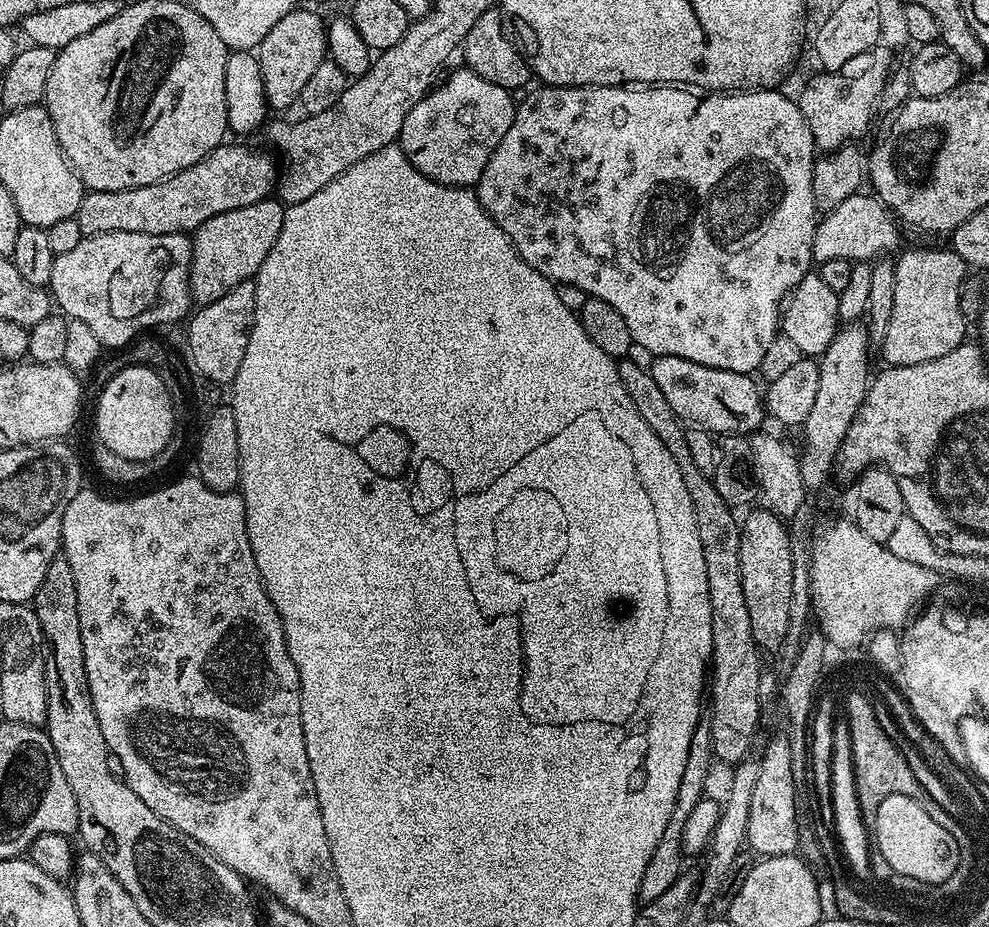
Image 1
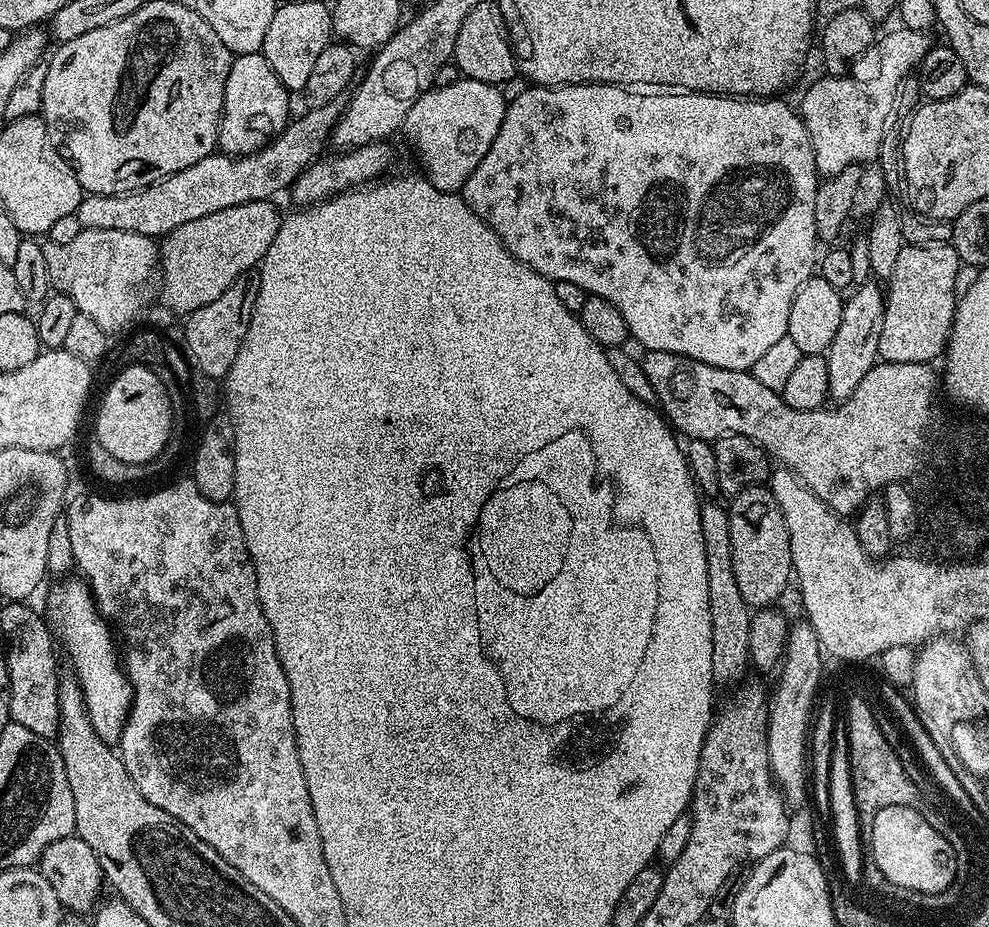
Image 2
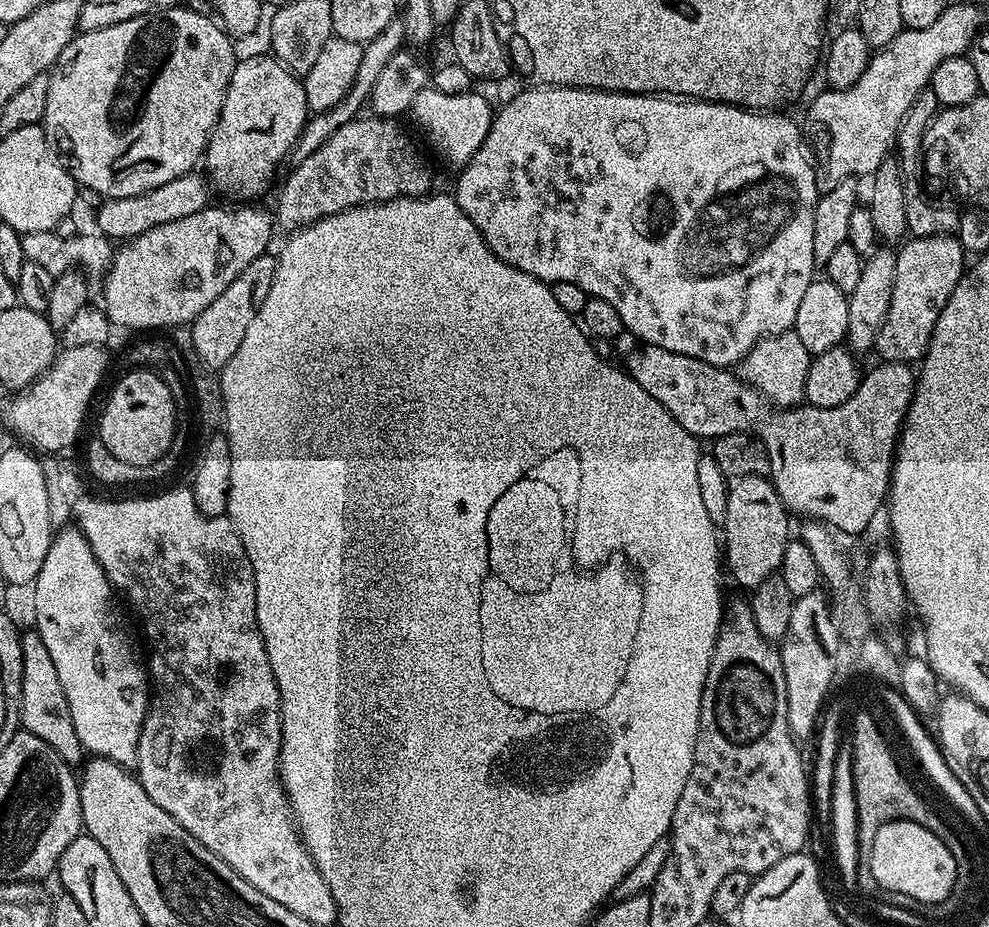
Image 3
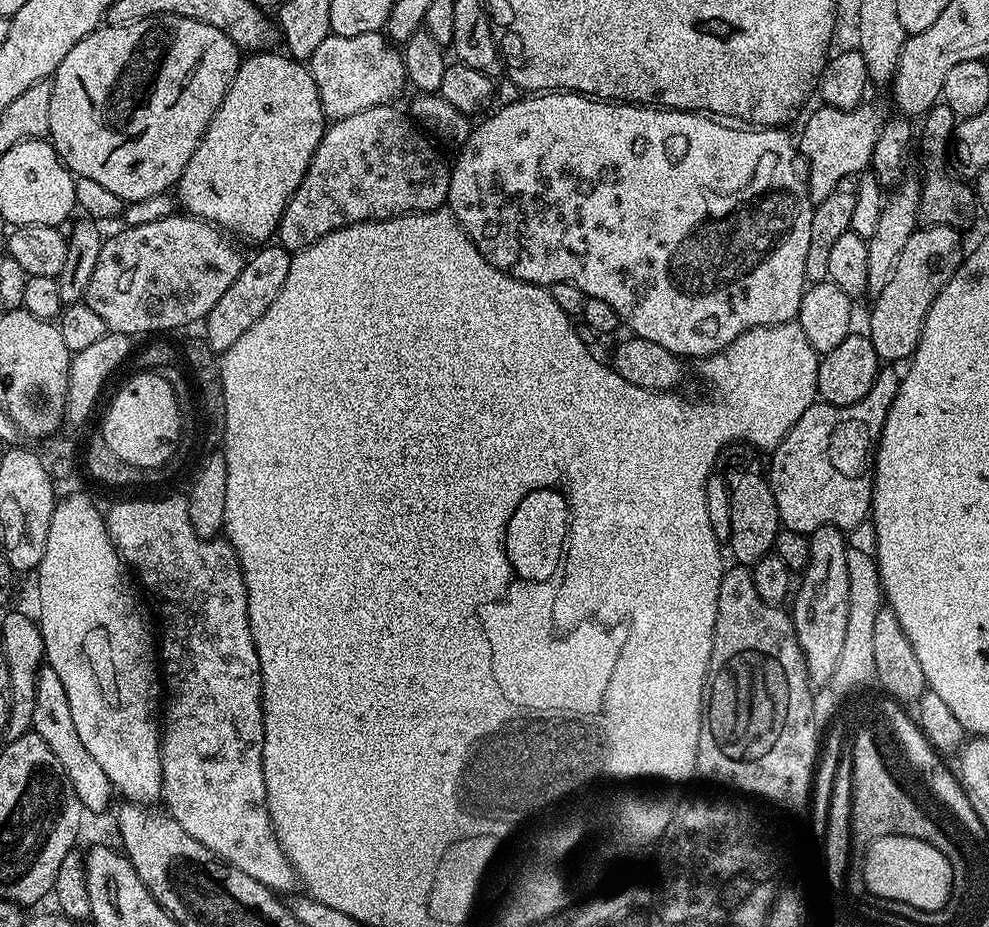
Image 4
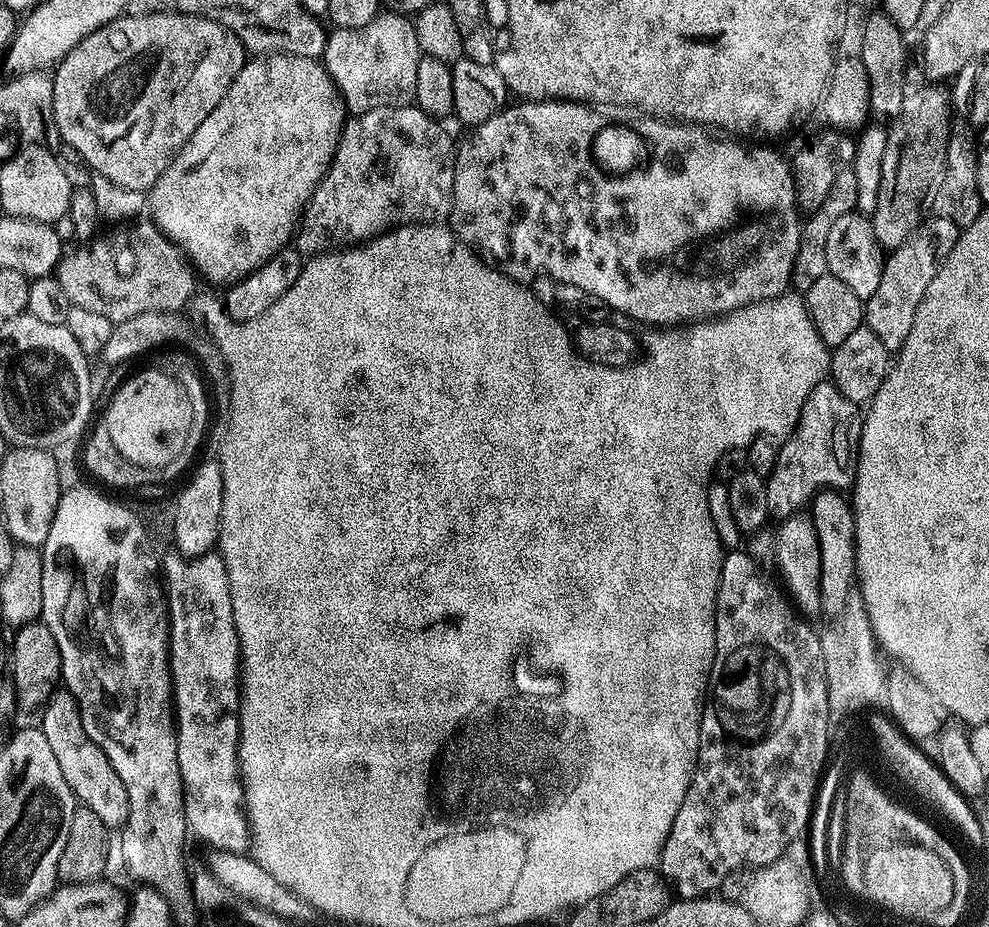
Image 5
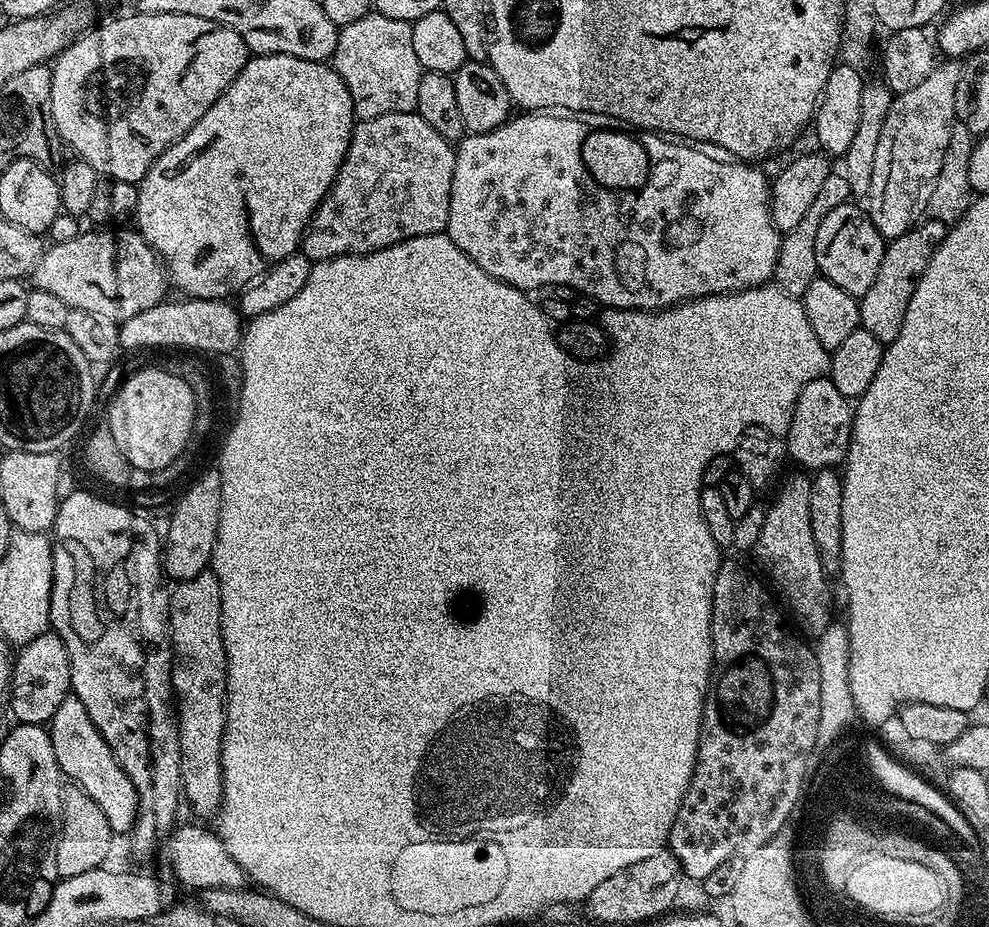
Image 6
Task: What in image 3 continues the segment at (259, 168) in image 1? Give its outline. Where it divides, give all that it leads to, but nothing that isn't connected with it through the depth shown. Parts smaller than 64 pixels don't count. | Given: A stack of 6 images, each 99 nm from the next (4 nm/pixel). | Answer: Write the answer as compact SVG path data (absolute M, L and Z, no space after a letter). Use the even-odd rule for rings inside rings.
M397 18L390 22L390 26L386 26L386 30L382 30L382 34L370 38L367 44L363 45L362 62L358 64L358 74L354 76L350 90L344 95L342 102L330 106L330 110L309 115L304 129L300 131L300 136L296 139L296 146L290 153L291 159L294 158L293 161L299 162L310 158L310 154L314 154L314 150L318 150L318 146L322 146L322 142L326 142L326 138L330 138L330 134L334 134L334 130L342 130L342 126L346 126L346 122L357 119L365 111L366 105L372 99L374 82L378 82L378 74L382 74L386 62L390 62L390 58L394 58L394 54L401 52L405 44L404 22L403 19ZM193 170L184 176L174 178L174 182L166 182L166 186L158 186L146 194L138 194L130 198L105 199L104 204L96 212L95 231L108 237L112 242L127 242L141 236L146 230L154 230L154 226L162 226L166 222L174 222L178 218L186 218L190 214L200 212L209 207L208 188L210 184L199 171Z

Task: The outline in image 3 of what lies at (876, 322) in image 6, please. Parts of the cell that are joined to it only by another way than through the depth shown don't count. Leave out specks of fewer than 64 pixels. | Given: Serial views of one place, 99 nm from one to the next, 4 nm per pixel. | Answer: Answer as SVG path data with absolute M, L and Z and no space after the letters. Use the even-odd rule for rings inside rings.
M952 234L946 236L918 236L899 245L898 251L896 252L896 269L894 270L894 294L890 294L890 310L886 310L886 322L882 322L882 330L878 330L878 338L876 339L874 349L875 355L880 355L879 359L881 361L913 362L912 360L919 361L923 357L924 351L928 349L930 338L934 334L934 326L938 322L938 314L942 314L942 310L946 306L950 294L954 294L954 286L958 286L958 282L964 277L966 271L966 260L964 264L964 259L966 259L964 247L960 245L959 239Z

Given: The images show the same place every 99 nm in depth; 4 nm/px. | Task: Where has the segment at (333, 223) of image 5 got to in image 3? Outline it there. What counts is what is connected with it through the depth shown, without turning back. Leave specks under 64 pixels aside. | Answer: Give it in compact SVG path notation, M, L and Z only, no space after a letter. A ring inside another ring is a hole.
M364 114L346 122L342 130L334 130L310 158L299 161L296 169L284 180L280 193L276 196L274 220L285 228L285 233L299 232L300 229L316 224L327 216L345 212L351 208L363 208L370 204L379 204L386 200L397 200L400 196L427 196L433 191L432 172L424 161L416 144L399 128L397 121L375 114Z

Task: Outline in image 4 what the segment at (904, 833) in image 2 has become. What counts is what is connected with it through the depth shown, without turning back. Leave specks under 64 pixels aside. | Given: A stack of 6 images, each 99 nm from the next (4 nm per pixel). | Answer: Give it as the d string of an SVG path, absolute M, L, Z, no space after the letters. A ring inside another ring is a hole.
M904 836L900 840L878 838L867 850L865 858L865 883L876 892L896 896L921 907L936 908L948 892L948 865L940 856L921 840Z

